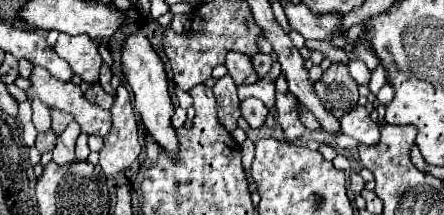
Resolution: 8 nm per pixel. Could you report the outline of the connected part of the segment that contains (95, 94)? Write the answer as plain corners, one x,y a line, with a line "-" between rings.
98,83
96,85
92,85
92,89
88,89
86,93
84,93
84,99
88,99
88,103
94,103
94,105
100,105
102,109
110,109
112,107
112,95
108,95

